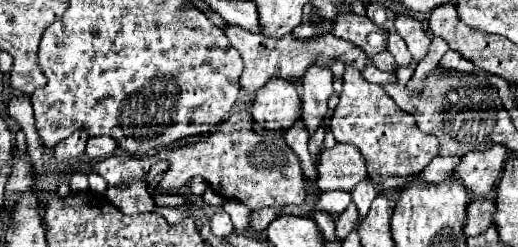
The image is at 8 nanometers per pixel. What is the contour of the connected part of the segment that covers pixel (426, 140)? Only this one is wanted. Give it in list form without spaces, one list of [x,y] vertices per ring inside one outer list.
[[[346,64],[342,78],[344,90],[330,120],[330,130],[336,140],[354,144],[362,152],[368,166],[368,178],[372,182],[382,182],[390,176],[420,174],[438,154],[438,138],[422,134],[414,122],[414,116],[398,110],[396,102],[384,94],[382,86],[366,82],[354,66]]]

